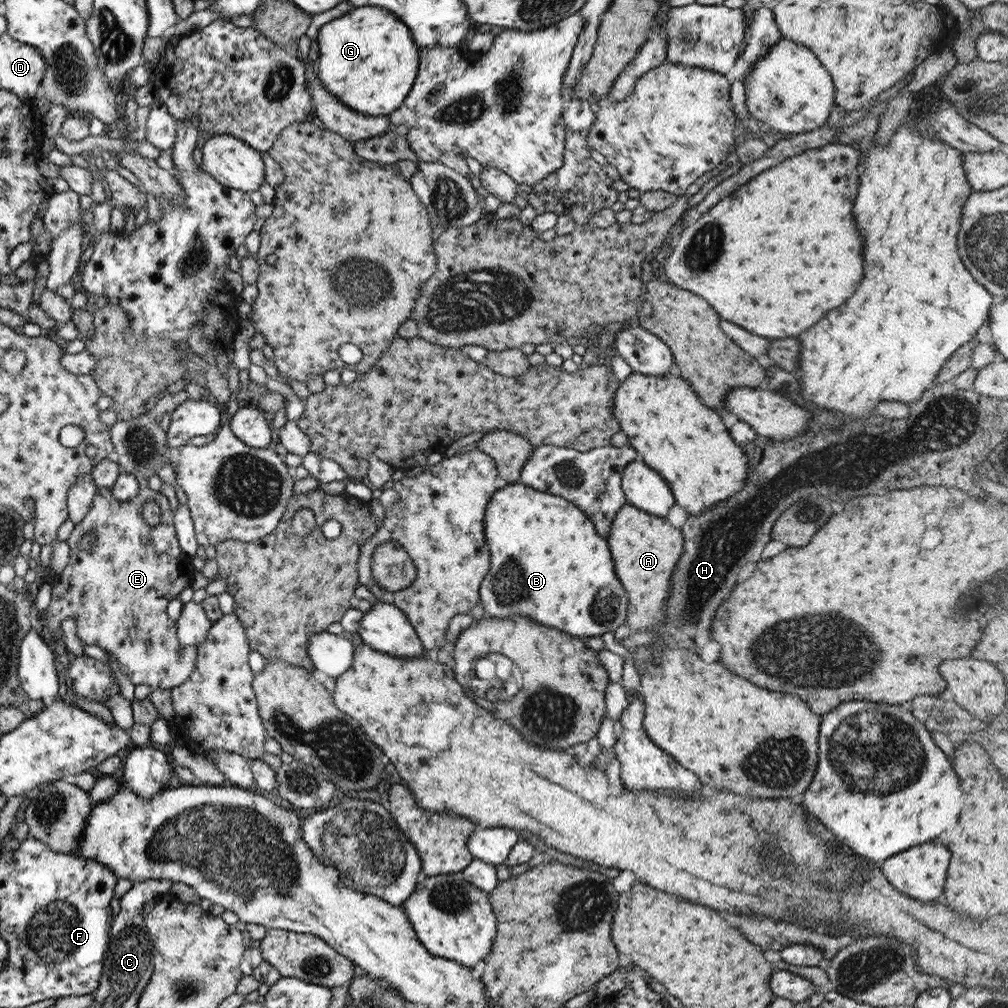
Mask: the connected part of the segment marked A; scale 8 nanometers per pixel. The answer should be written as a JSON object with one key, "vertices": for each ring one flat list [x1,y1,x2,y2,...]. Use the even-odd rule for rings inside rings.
{"vertices":[[626,502,615,512,606,542,615,576,627,596,624,623,632,629,644,630,653,624,663,622,665,618,663,608,665,608,667,592,671,588,671,572,683,550,680,529,674,528,665,517,641,512]]}

